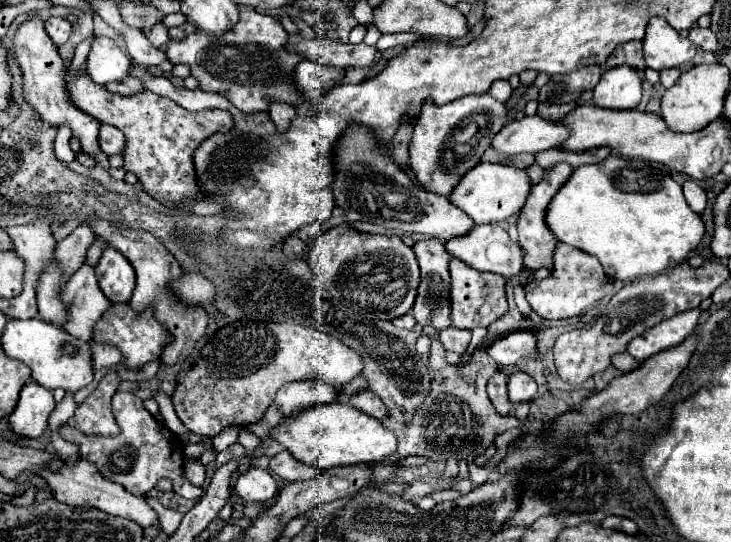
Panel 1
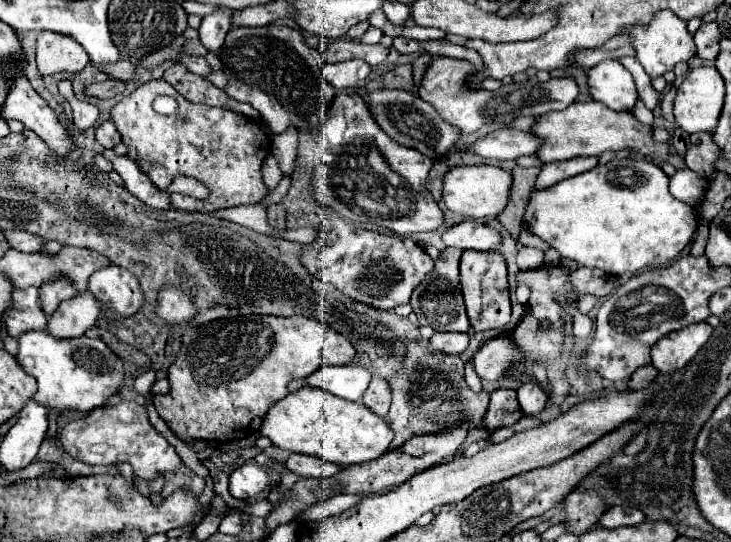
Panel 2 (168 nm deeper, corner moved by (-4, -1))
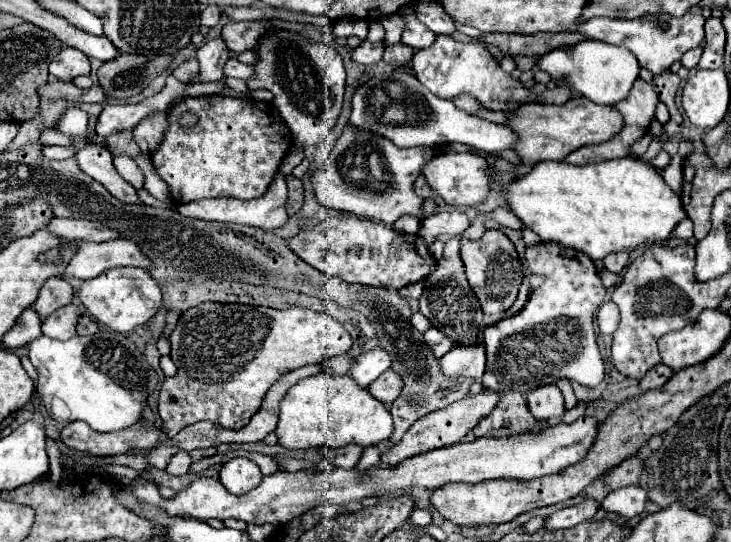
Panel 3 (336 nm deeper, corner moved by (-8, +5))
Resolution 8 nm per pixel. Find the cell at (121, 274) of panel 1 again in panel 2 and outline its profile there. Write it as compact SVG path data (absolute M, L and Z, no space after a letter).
M110 265L92 273L88 281L88 289L114 311L116 317L134 315L142 303L144 295L138 279L124 267Z

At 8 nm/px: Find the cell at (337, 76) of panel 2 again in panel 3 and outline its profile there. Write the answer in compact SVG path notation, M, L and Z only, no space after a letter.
M364 41L364 43L360 43L360 47L354 49L352 59L354 59L356 63L362 63L362 65L372 65L372 63L376 63L376 61L382 59L382 55L384 55L384 45L386 45L384 41L380 41L380 43Z

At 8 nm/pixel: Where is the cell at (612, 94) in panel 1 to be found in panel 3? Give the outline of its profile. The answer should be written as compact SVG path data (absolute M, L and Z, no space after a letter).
M586 39L576 45L554 49L542 55L542 59L538 59L536 65L542 71L546 71L558 85L564 85L566 81L574 91L598 105L616 105L624 97L628 97L640 71L636 57L632 57L628 49L614 47L596 39Z

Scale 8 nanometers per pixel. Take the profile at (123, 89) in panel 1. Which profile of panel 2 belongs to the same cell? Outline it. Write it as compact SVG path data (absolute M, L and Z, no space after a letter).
M106 79L104 83L94 83L94 85L88 85L86 87L86 95L90 97L102 97L102 99L108 99L108 97L116 97L120 95L122 91L126 89L126 83L124 81L118 81L118 79Z

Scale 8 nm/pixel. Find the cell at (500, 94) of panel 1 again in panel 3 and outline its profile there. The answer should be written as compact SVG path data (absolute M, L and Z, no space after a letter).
M406 11L402 19L406 23L404 33L402 33L402 43L404 45L408 45L408 47L412 47L416 51L432 45L432 31L416 19L414 11Z

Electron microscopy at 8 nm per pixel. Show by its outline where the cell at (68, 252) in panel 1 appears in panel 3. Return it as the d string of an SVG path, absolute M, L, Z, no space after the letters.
M48 279L32 307L36 307L40 317L48 317L56 309L68 305L72 301L72 285L64 279Z

